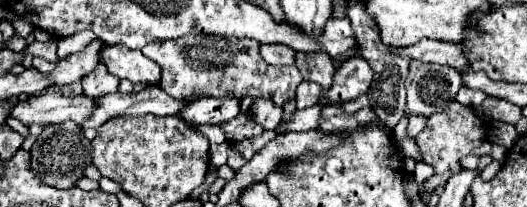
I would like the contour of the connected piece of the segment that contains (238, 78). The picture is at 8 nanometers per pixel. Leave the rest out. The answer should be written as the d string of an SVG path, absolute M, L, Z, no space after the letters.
M237 39L225 49L211 49L203 45L177 47L177 41L153 41L143 47L143 55L161 65L161 89L175 99L193 97L263 97L283 107L285 101L295 97L297 85L303 77L292 64L283 68L267 65L259 55L259 43L253 39Z

